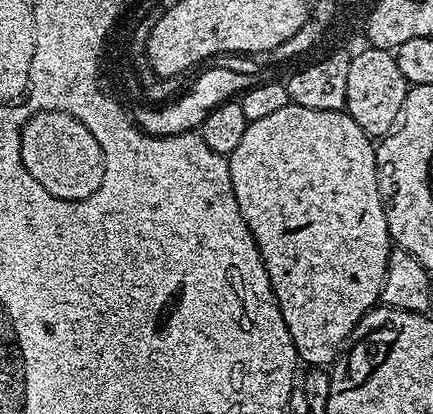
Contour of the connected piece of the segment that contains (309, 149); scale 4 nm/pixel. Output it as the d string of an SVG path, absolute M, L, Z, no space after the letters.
M299 119L285 131L259 139L238 158L239 166L230 170L237 207L241 207L257 243L275 301L304 366L331 365L339 356L340 360L348 352L359 324L385 297L393 242L387 230L385 193L379 190L379 165L371 145L372 138L356 121Z

